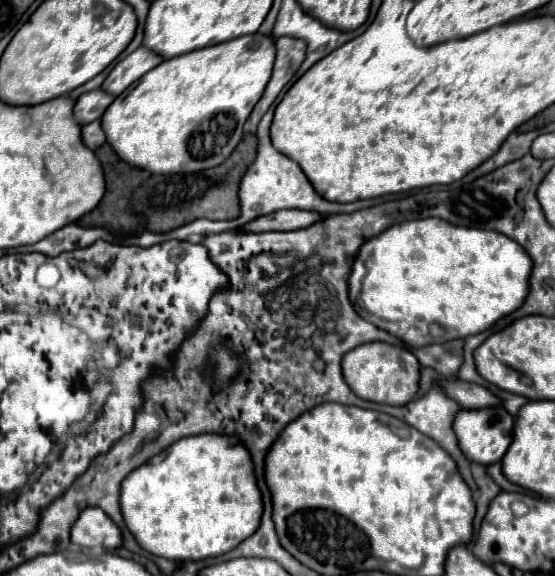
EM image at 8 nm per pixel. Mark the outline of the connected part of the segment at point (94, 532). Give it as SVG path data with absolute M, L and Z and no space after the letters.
M91 508L83 510L79 522L71 528L71 542L85 548L105 546L109 550L115 550L121 546L123 534L101 508Z

